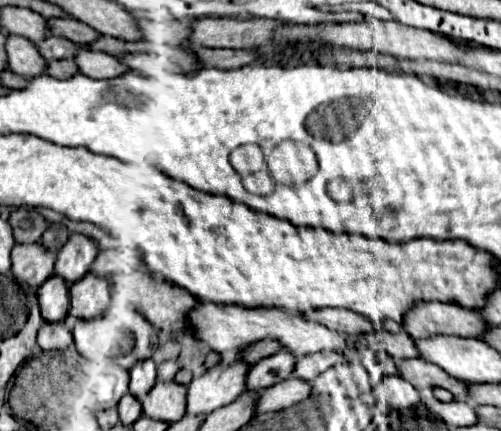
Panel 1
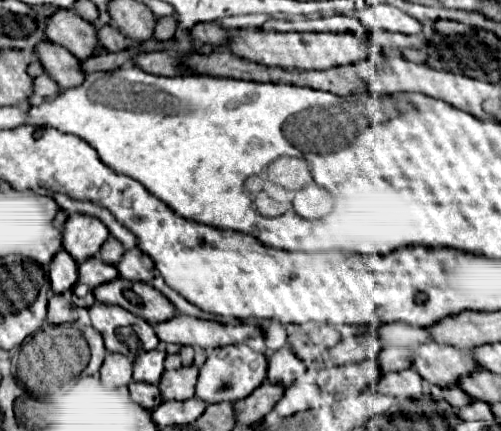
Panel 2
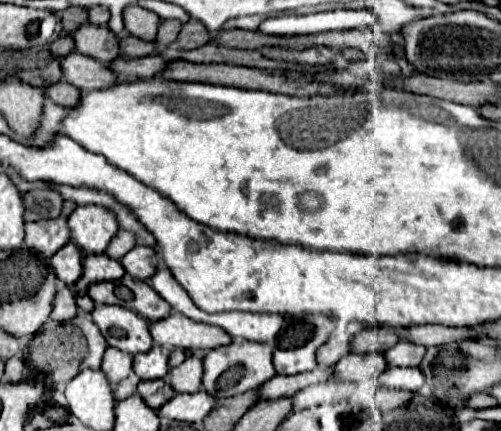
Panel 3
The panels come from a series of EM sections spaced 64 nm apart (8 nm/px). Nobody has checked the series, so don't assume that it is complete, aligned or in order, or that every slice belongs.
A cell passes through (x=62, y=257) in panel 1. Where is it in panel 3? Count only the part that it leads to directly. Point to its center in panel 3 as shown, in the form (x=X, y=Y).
(x=92, y=227)

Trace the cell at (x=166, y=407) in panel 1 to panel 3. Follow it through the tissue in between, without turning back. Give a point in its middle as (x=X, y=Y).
(x=188, y=378)

